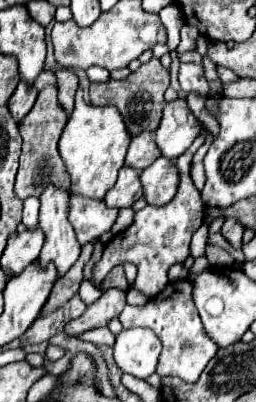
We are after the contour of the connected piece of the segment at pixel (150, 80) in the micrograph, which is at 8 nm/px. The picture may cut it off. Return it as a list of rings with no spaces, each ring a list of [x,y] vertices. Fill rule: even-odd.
[[[151,59],[149,63],[141,65],[139,71],[131,73],[127,79],[123,81],[107,81],[107,83],[91,83],[89,89],[89,97],[91,97],[91,105],[95,107],[105,107],[105,105],[113,105],[119,109],[129,135],[137,135],[141,131],[155,131],[159,127],[163,109],[165,109],[165,99],[163,93],[169,87],[169,71],[159,63],[159,59]]]

